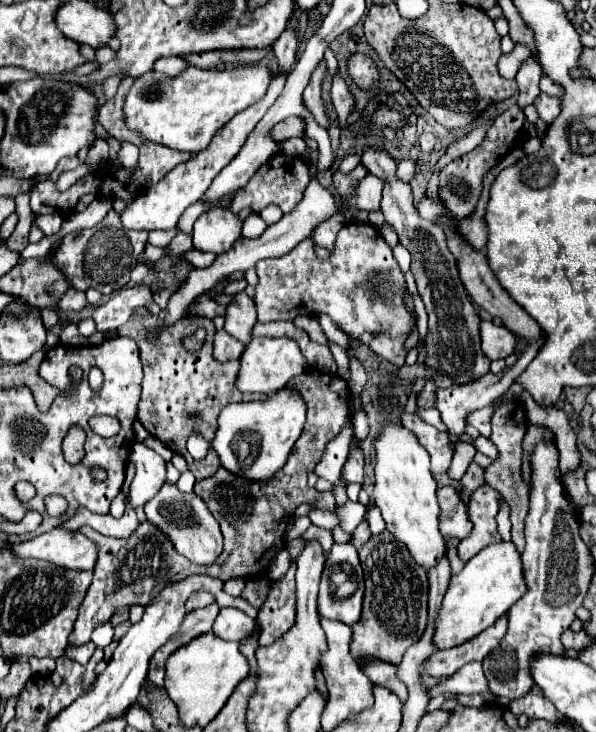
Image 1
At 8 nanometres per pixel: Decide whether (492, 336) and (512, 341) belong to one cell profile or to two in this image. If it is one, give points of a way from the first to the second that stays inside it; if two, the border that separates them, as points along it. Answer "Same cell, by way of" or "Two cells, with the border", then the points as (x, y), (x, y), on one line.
Same cell, by way of (501, 342)

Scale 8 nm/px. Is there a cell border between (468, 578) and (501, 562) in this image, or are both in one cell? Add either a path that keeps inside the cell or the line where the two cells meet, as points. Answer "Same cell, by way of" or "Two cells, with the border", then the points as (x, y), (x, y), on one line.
Same cell, by way of (484, 574)

